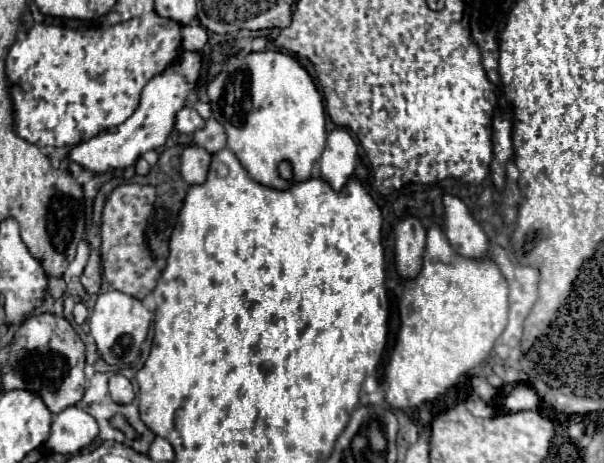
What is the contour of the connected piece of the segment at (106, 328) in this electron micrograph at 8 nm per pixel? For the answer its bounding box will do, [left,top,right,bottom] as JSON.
[90,291,154,367]

